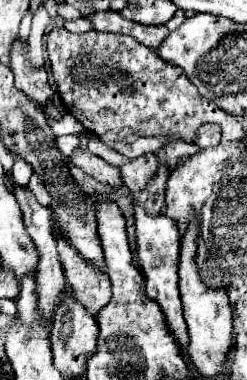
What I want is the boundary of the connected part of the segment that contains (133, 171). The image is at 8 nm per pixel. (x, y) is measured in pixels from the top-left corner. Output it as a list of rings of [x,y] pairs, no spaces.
[[[149,153],[147,161],[129,161],[129,163],[121,165],[119,173],[121,173],[125,187],[131,193],[135,193],[135,191],[141,191],[147,185],[149,177],[157,171],[157,167],[159,167],[157,157],[153,153]]]

